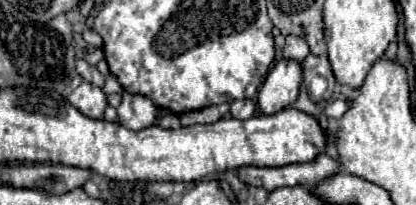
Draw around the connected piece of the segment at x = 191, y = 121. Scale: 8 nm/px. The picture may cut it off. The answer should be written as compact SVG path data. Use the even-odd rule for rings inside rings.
M229 103L207 107L207 109L199 109L199 111L191 111L191 113L183 113L181 115L181 125L187 127L197 124L213 123L219 121L225 113L229 113Z

